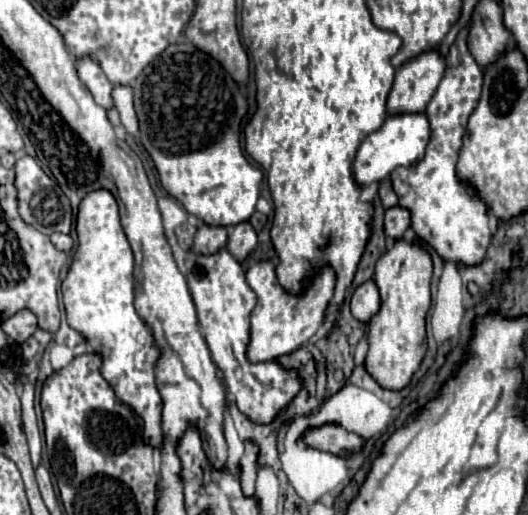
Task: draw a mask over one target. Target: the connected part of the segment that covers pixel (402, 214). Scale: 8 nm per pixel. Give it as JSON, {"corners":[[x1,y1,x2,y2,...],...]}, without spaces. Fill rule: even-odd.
{"corners":[[391,206,385,212,385,232,387,236,399,240,403,238,403,232,407,230,407,226,411,224,411,214,407,208,403,206]]}

